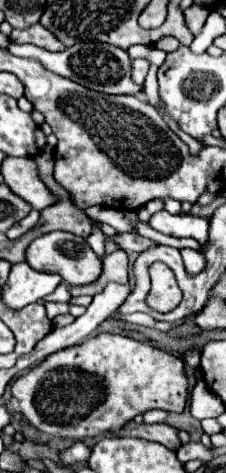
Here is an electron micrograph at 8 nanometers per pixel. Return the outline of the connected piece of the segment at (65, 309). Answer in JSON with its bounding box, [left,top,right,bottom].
[45,302,69,319]

